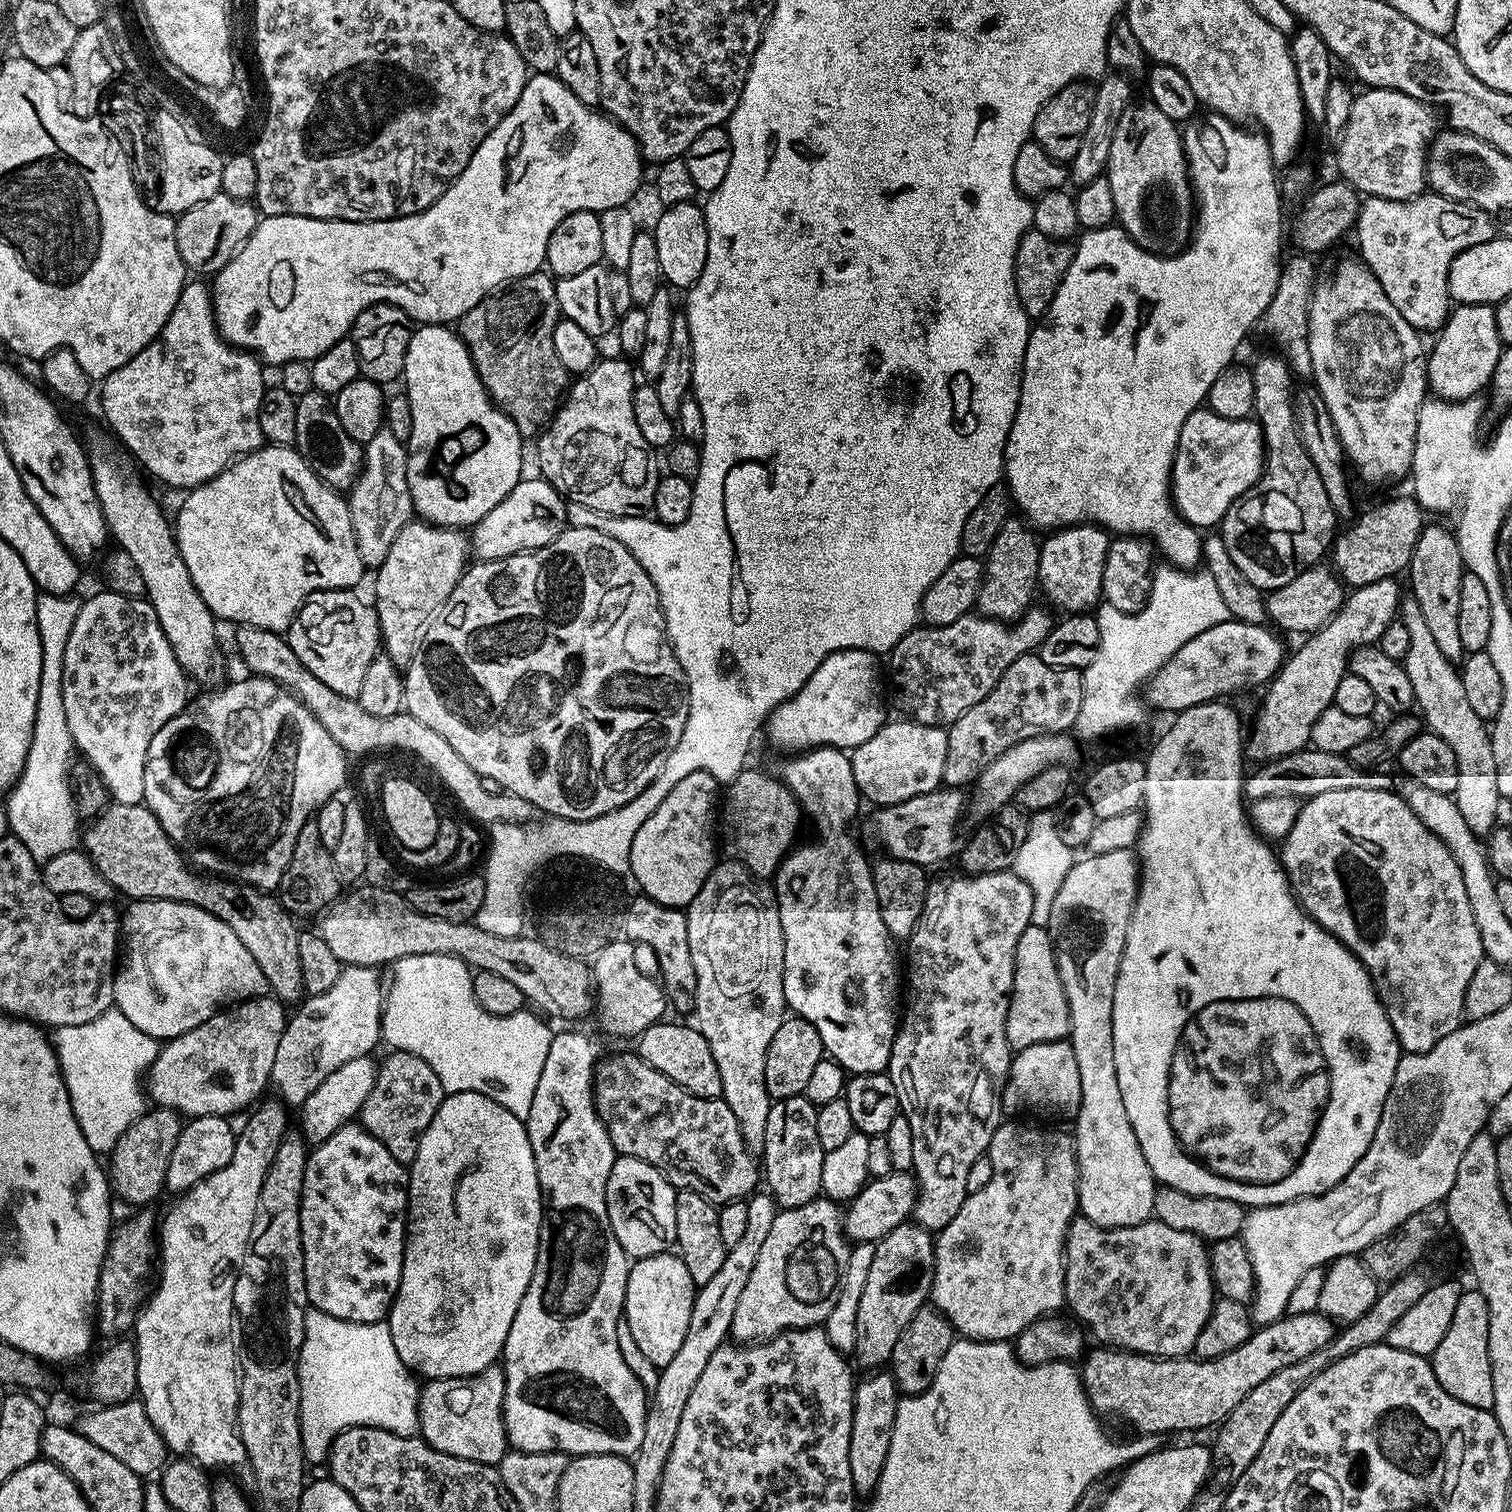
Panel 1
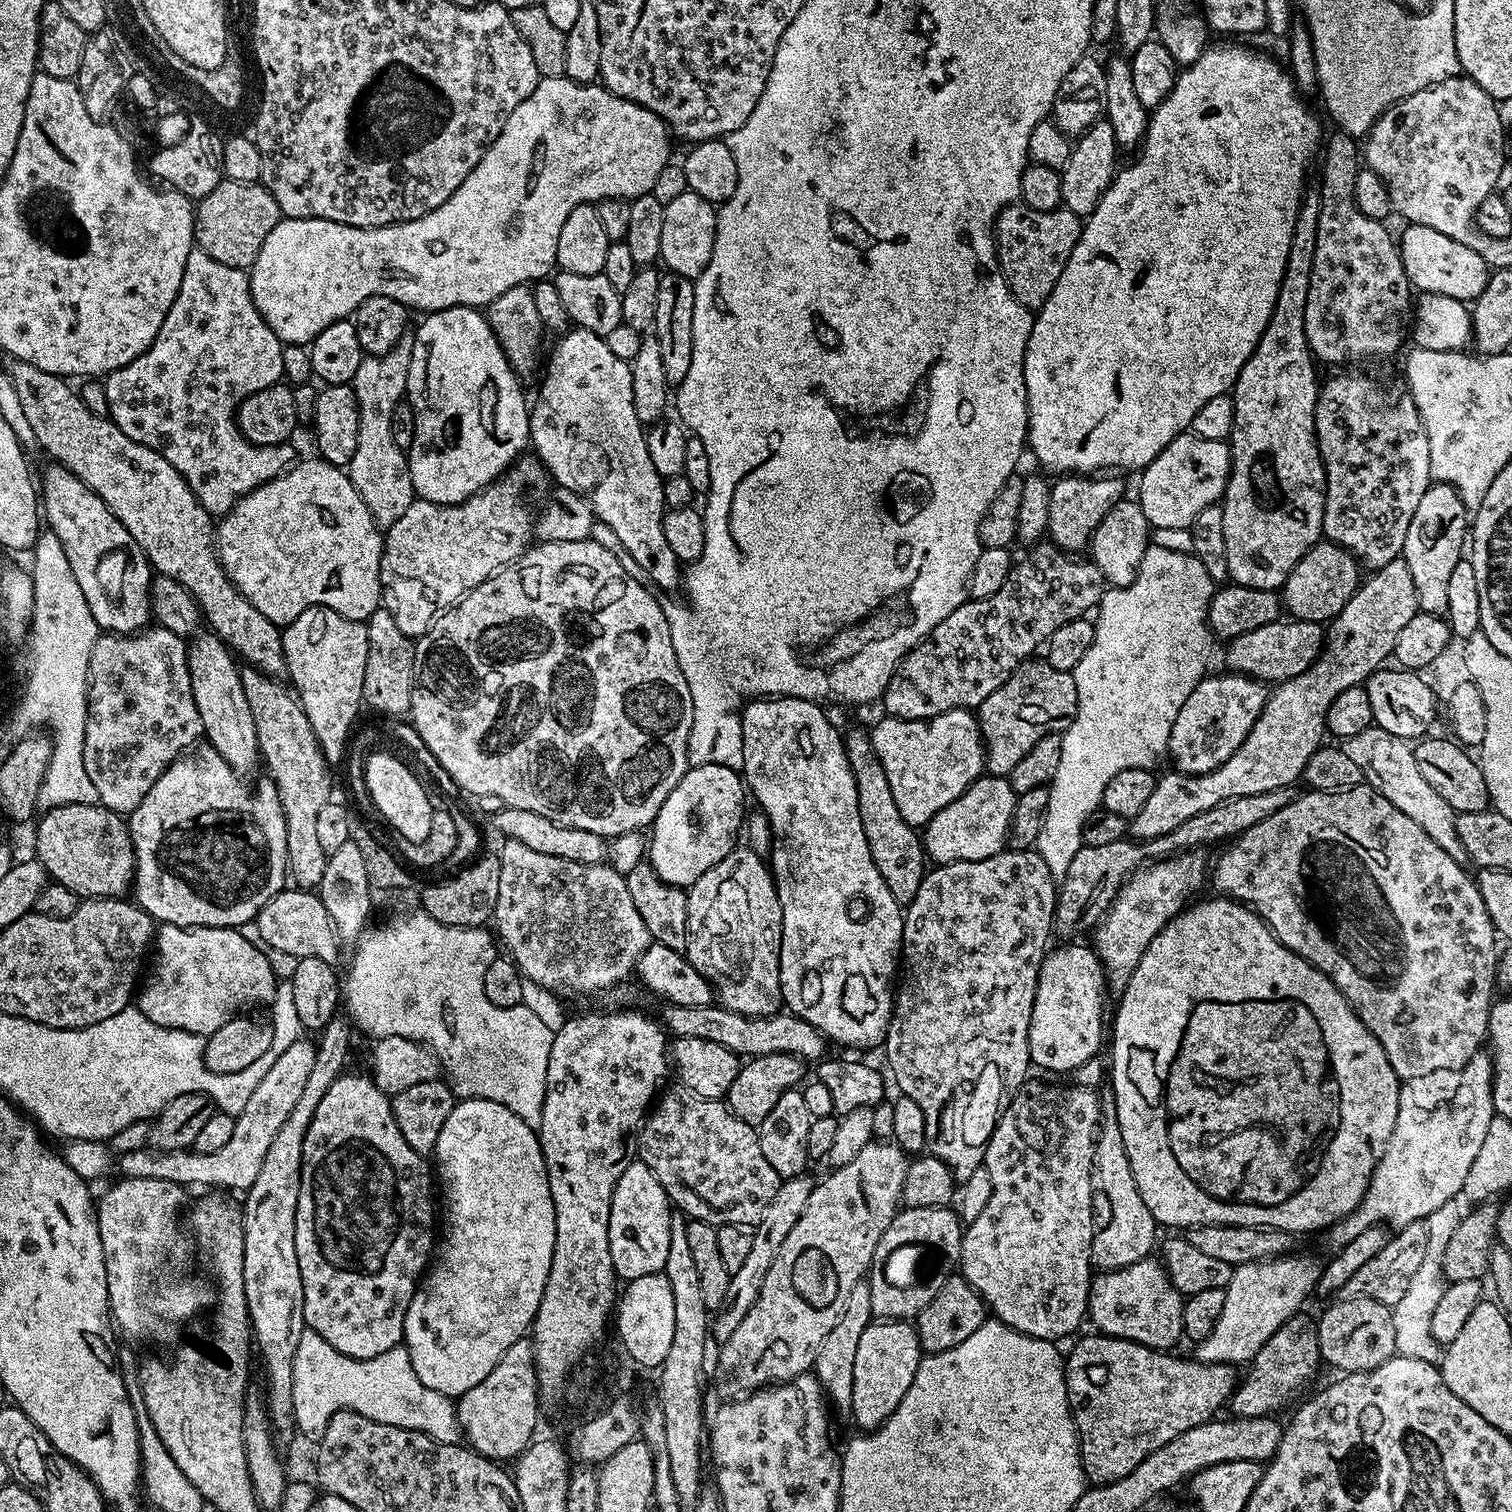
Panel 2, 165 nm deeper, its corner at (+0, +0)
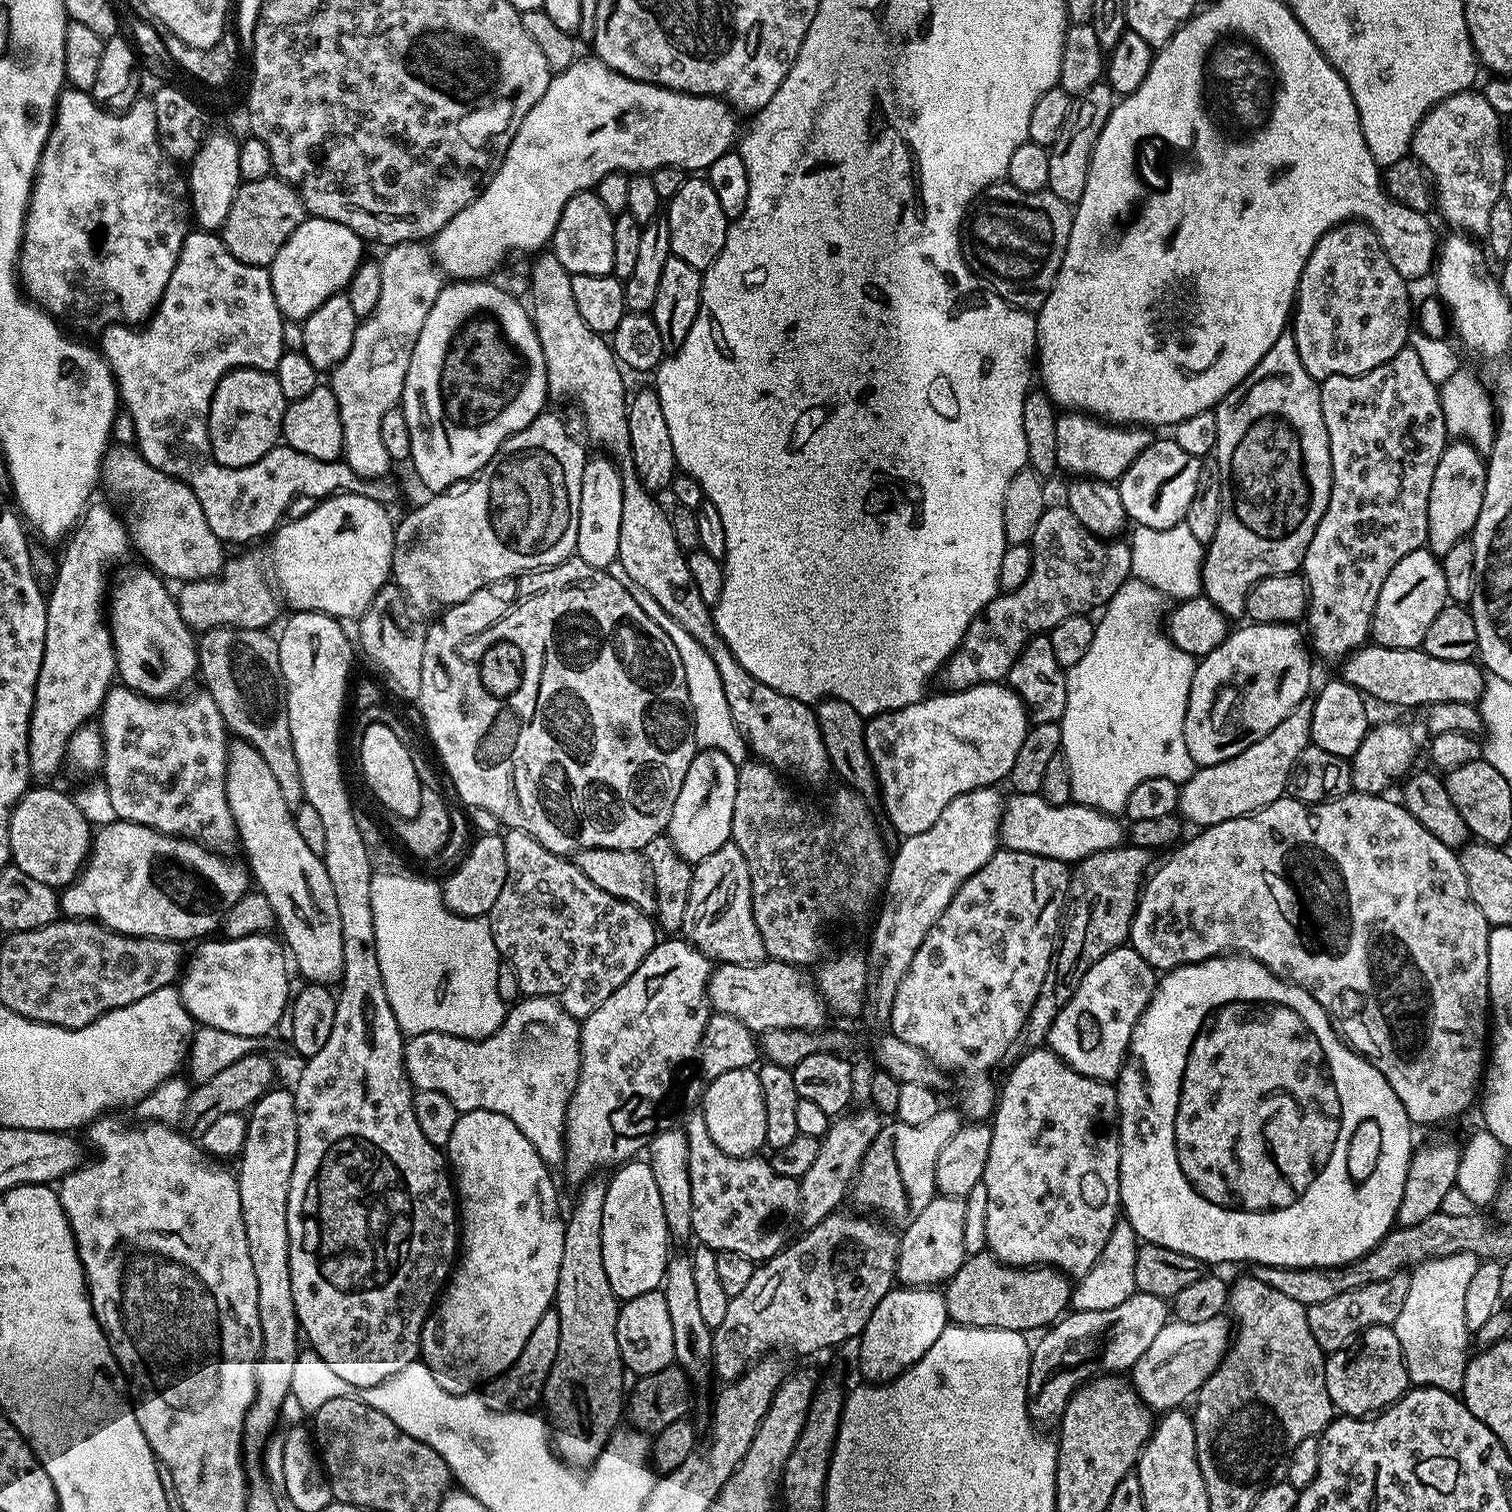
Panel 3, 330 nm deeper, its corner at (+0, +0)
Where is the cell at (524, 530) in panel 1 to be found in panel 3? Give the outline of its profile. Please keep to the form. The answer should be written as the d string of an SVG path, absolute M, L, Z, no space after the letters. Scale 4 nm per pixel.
M589 459L582 470L582 502L578 506L575 551L575 555L590 566L605 570L610 562L618 559L618 530L622 530L622 478L619 467L608 460Z

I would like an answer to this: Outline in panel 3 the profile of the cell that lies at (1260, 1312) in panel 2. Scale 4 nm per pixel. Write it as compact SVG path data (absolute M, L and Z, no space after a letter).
M1224 1316L1210 1318L1210 1322L1187 1324L1173 1319L1150 1342L1146 1354L1130 1370L1132 1387L1149 1408L1163 1414L1181 1407L1183 1400L1191 1401L1200 1387L1224 1361L1230 1343L1230 1324Z

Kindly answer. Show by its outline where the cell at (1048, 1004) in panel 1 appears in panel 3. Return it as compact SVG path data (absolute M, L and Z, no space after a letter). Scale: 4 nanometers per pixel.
M1130 946L1110 950L1106 958L1098 958L1098 962L1094 962L1094 966L1086 970L1082 982L1078 982L1078 990L1074 990L1074 998L1070 998L1070 1002L1066 1002L1066 1006L1058 1010L1058 1016L1050 1026L1047 1047L1061 1056L1074 1071L1095 1080L1115 1081L1128 1059L1128 1047L1132 1041L1134 1026L1146 1010L1157 983L1157 973Z

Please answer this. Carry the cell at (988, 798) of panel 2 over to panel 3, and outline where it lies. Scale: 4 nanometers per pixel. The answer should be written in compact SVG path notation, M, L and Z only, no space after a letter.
M1017 792L1009 795L1004 805L999 843L1009 852L1049 856L1072 866L1077 860L1090 858L1090 854L1121 847L1126 840L1126 828L1120 822L1117 817L1085 804L1054 806L1039 794Z

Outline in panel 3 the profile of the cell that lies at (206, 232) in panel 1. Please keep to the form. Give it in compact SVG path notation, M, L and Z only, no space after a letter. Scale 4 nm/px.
M273 174L261 180L246 180L241 183L234 194L234 202L230 202L230 214L226 214L226 222L218 230L218 235L226 250L234 254L234 258L250 266L268 268L278 250L282 250L290 234L298 230L305 218L304 203L295 188Z

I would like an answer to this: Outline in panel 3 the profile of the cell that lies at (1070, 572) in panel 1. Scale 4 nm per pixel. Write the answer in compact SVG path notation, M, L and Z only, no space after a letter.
M1061 411L1056 421L1056 467L1061 473L1069 472L1072 478L1119 481L1120 475L1132 465L1134 458L1138 458L1138 454L1142 454L1142 450L1146 450L1154 439L1153 429L1147 426L1121 426L1082 412Z

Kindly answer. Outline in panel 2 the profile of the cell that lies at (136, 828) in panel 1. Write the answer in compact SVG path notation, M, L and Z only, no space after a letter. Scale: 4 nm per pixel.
M67 804L57 808L48 808L45 816L41 815L36 824L35 859L48 871L49 877L55 883L74 890L81 898L120 898L124 892L133 887L136 875L136 859L132 849L132 839L128 833L125 817L118 812L112 812L103 804Z

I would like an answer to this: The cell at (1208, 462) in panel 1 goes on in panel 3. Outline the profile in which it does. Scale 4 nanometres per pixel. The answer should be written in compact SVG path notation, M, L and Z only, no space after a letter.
M1153 439L1152 444L1146 446L1146 450L1142 450L1142 454L1138 454L1138 458L1134 458L1132 465L1120 475L1118 481L1118 487L1122 494L1122 506L1126 506L1129 521L1136 526L1152 527L1156 531L1166 530L1181 523L1186 510L1190 510L1190 502L1194 498L1194 494L1200 489L1201 467L1201 457L1186 454L1186 450L1182 450L1182 446L1178 446L1175 439Z

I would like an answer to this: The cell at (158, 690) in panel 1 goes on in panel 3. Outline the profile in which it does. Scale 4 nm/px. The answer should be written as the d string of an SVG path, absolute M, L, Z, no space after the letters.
M123 686L109 688L98 713L98 727L104 743L102 783L110 794L117 820L150 826L168 836L195 840L204 848L223 853L236 848L236 823L226 802L226 766L230 733L218 710L218 702L206 690L189 696L151 700Z

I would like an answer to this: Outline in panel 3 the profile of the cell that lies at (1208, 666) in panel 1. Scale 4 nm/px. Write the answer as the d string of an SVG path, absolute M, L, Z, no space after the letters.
M1375 642L1355 648L1349 656L1344 657L1342 667L1342 679L1364 693L1365 697L1372 699L1373 696L1384 704L1397 704L1400 708L1421 710L1442 702L1476 704L1484 692L1486 679L1481 665L1472 660L1446 662L1443 658L1426 654L1423 647L1384 648Z

